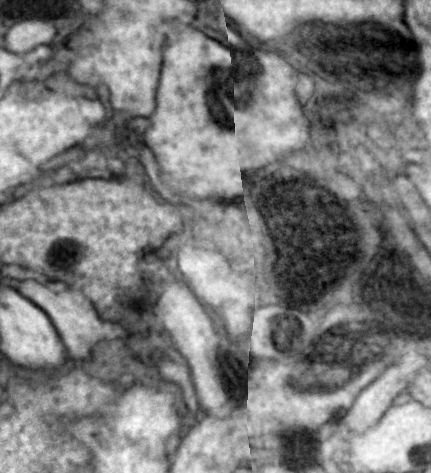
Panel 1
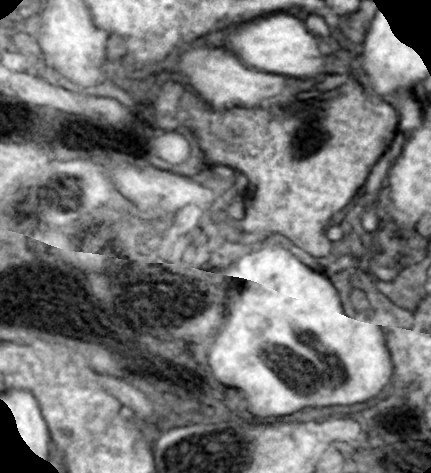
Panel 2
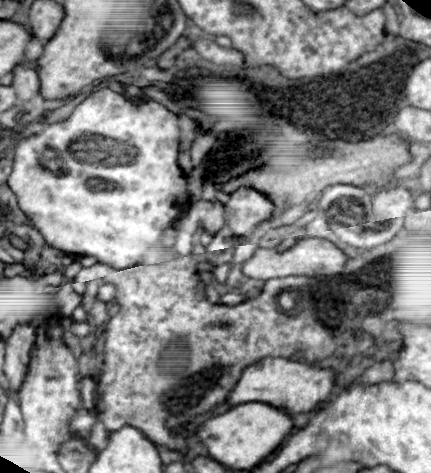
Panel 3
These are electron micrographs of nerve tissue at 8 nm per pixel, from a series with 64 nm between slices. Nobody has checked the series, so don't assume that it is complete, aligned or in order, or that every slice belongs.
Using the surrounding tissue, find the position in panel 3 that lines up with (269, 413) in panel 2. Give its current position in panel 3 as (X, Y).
(95, 99)

